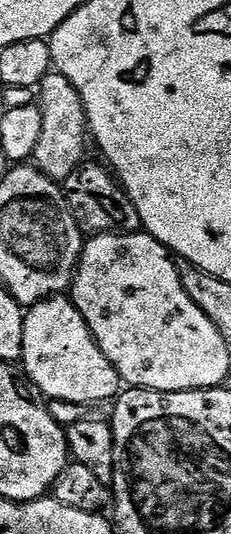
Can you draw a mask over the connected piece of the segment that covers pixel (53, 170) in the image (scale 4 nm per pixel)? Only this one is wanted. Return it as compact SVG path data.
M49 72L39 86L38 104L42 111L42 131L38 135L38 145L34 154L34 164L51 181L63 183L85 160L84 140L90 137L88 116L84 113L84 104L74 91L74 87L58 72Z

